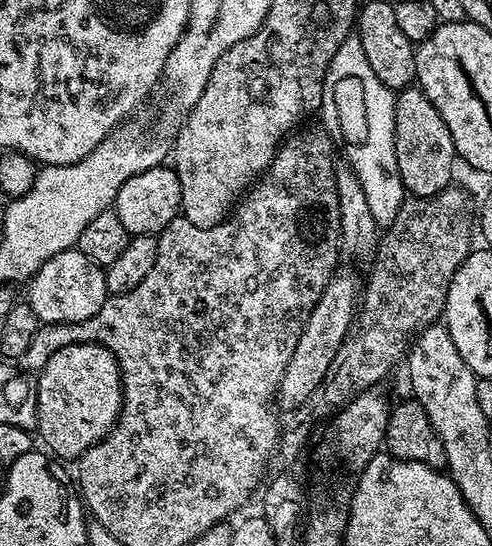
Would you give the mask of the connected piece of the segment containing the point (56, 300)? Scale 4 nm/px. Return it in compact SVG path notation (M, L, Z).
M78 248L57 252L31 279L25 301L33 308L40 323L80 322L89 320L107 303L107 276L104 267L93 264Z

